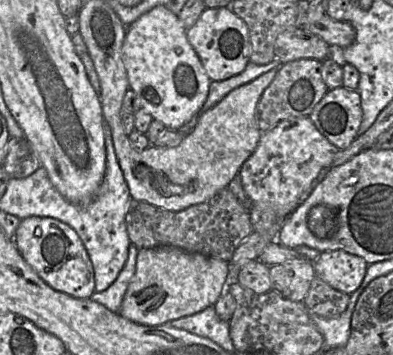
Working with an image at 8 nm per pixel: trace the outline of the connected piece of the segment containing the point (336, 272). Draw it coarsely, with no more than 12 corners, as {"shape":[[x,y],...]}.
{"shape":[[344,250],[323,251],[317,277],[344,293],[362,283],[368,263]]}

